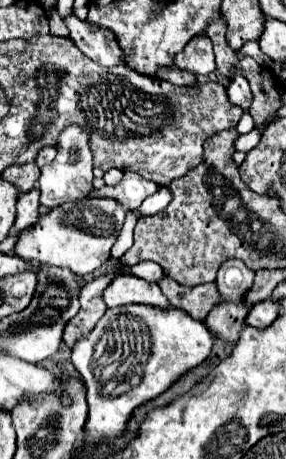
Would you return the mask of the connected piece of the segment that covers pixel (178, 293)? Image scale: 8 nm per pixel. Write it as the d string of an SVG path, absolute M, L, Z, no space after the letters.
M163 275L157 281L157 285L161 287L161 291L171 301L173 307L187 311L187 315L191 315L193 319L199 319L199 321L203 321L207 317L207 313L211 311L211 307L215 307L215 303L221 303L221 295L219 295L215 283L187 287L187 285L179 285L171 277Z

